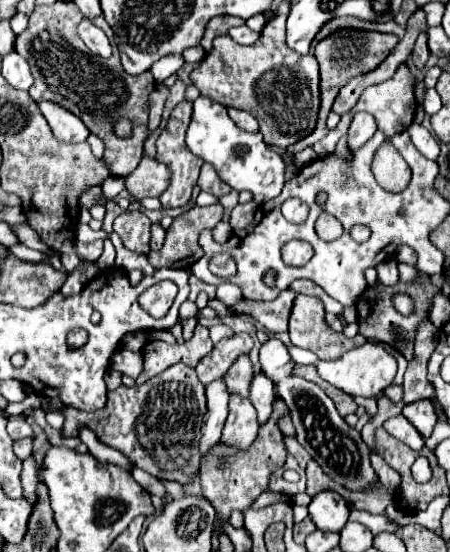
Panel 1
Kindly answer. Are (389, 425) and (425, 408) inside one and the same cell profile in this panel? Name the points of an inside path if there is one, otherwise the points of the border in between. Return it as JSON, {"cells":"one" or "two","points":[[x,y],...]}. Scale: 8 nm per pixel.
{"cells":"two","points":[[402,414],[425,440]]}

